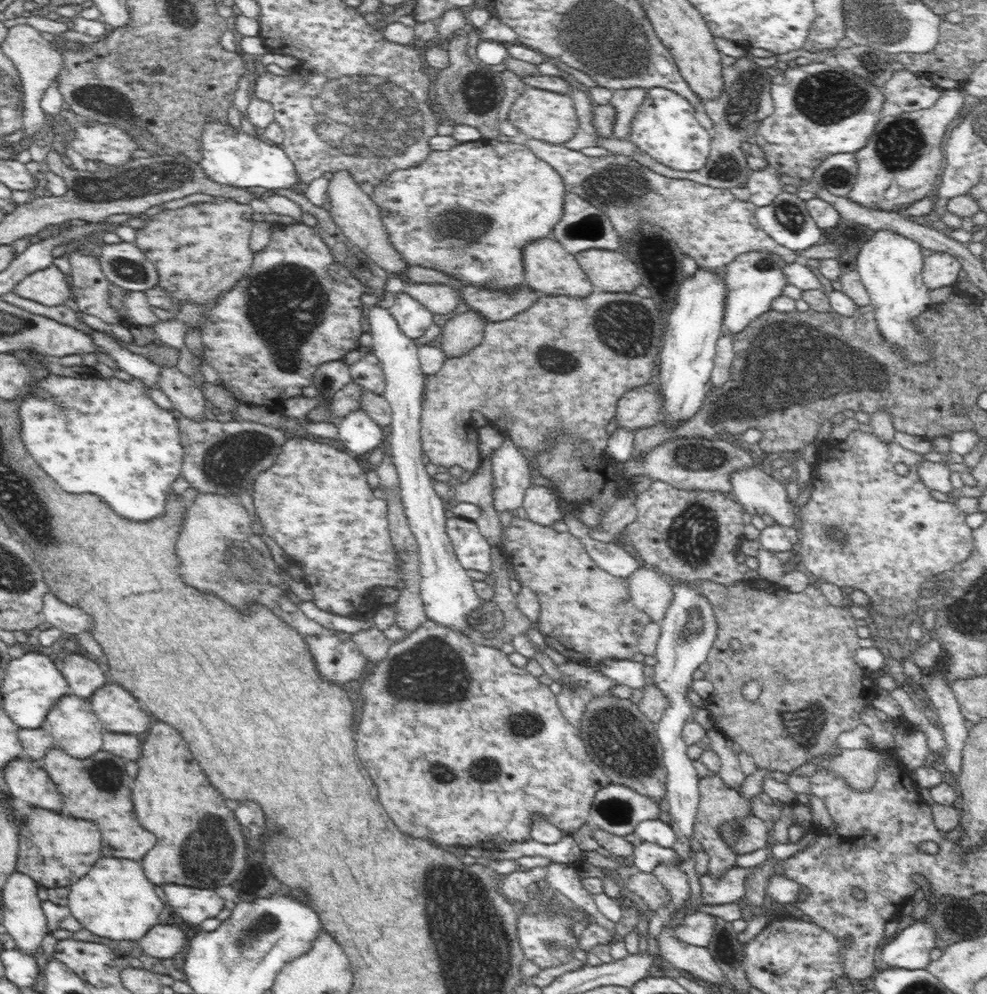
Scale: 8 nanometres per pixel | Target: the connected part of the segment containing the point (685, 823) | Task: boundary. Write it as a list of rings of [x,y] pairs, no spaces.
[[[698,584],[672,585],[674,598],[668,606],[667,613],[659,622],[660,638],[656,644],[654,656],[657,663],[653,666],[654,685],[669,698],[669,708],[662,715],[662,719],[656,725],[656,736],[662,748],[662,761],[666,776],[666,796],[670,805],[669,825],[676,835],[676,842],[672,850],[683,860],[689,860],[691,842],[693,837],[693,826],[696,820],[698,808],[699,777],[686,751],[686,742],[682,737],[683,727],[694,715],[695,708],[691,707],[691,702],[687,702],[688,688],[692,686],[692,674],[698,666],[704,662],[711,649],[712,641],[717,639],[717,622],[715,613],[712,612],[711,603],[700,593]]]

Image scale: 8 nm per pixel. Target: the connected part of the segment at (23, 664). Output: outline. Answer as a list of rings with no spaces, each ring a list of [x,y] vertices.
[[[26,652],[19,658],[11,658],[1,682],[3,704],[9,718],[22,730],[42,728],[46,714],[62,696],[71,695],[70,685],[56,668],[54,661],[38,652]]]

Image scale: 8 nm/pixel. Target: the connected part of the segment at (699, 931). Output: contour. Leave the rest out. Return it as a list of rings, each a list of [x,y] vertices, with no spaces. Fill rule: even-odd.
[[[703,910],[690,912],[674,927],[674,935],[682,942],[707,947],[714,932],[714,916]]]

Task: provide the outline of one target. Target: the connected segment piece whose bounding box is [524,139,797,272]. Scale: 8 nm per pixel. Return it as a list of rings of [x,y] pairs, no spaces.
[[[536,139],[526,140],[524,145],[560,174],[567,193],[574,193],[582,197],[596,208],[602,209],[606,217],[610,218],[622,241],[622,246],[618,250],[620,253],[630,250],[631,240],[640,227],[651,224],[651,226],[660,226],[665,232],[668,232],[672,242],[679,247],[684,256],[690,256],[697,263],[698,268],[721,272],[730,262],[734,262],[740,254],[746,254],[746,252],[770,252],[780,256],[787,264],[796,263],[797,254],[775,243],[771,236],[763,232],[757,224],[757,206],[750,200],[738,200],[730,190],[698,184],[692,180],[662,177],[650,168],[637,164],[635,160],[620,154],[588,157],[580,151],[570,150],[562,144],[551,145]]]

